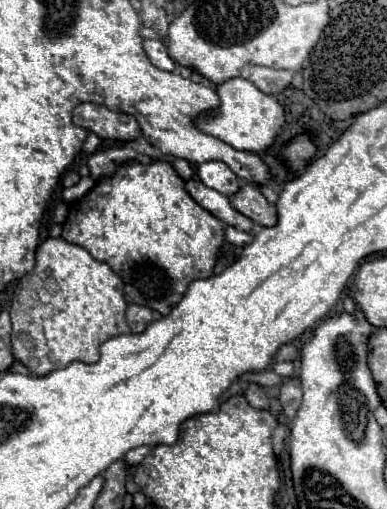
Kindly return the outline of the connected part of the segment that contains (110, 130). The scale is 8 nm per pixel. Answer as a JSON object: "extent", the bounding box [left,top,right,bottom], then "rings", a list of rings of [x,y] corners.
{"extent":[74,102,140,142],"rings":[[[84,102],[74,108],[74,124],[92,130],[100,138],[130,142],[140,136],[138,122],[132,114],[112,112],[106,106],[92,104],[92,102]]]}

